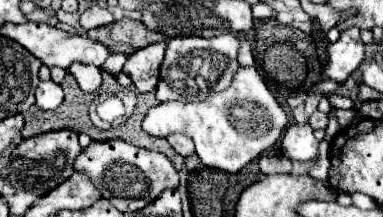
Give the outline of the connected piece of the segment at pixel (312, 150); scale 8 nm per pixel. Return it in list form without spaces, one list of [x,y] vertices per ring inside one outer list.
[[[297,123],[287,127],[281,147],[291,161],[313,161],[317,159],[319,141],[313,137],[313,129],[307,123]]]

